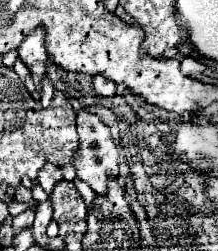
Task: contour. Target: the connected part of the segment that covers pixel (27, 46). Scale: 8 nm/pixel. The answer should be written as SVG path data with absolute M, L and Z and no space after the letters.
M38 27L22 41L22 45L18 47L18 55L24 61L24 65L30 69L34 85L40 89L40 81L46 75L46 65L48 65L48 53L44 47L44 27Z

